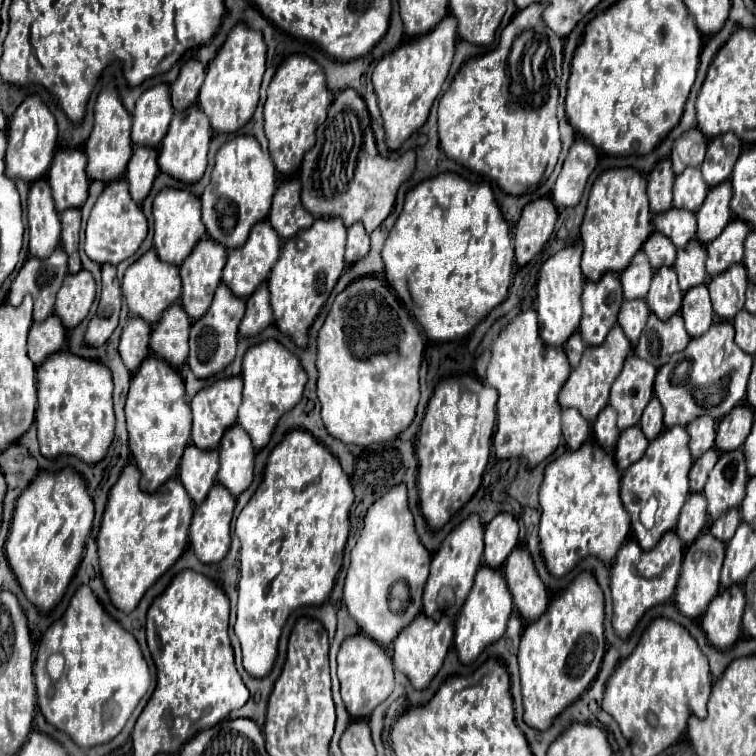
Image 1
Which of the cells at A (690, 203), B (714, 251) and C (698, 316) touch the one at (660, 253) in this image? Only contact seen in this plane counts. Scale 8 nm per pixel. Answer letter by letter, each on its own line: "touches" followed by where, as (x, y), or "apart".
A: apart
B: apart
C: apart

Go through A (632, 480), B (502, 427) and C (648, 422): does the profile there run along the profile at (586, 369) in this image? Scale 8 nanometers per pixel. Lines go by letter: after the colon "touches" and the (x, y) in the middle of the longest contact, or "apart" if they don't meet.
A: apart
B: touches (561, 388)
C: apart

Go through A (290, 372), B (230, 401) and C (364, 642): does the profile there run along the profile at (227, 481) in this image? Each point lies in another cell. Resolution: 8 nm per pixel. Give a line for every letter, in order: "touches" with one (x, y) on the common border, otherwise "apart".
A: touches (248, 436)
B: touches (223, 434)
C: apart

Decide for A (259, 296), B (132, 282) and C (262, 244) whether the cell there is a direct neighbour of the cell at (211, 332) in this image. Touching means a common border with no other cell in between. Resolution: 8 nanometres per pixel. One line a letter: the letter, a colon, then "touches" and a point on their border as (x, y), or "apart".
A: touches (242, 318)
B: apart
C: touches (232, 293)

